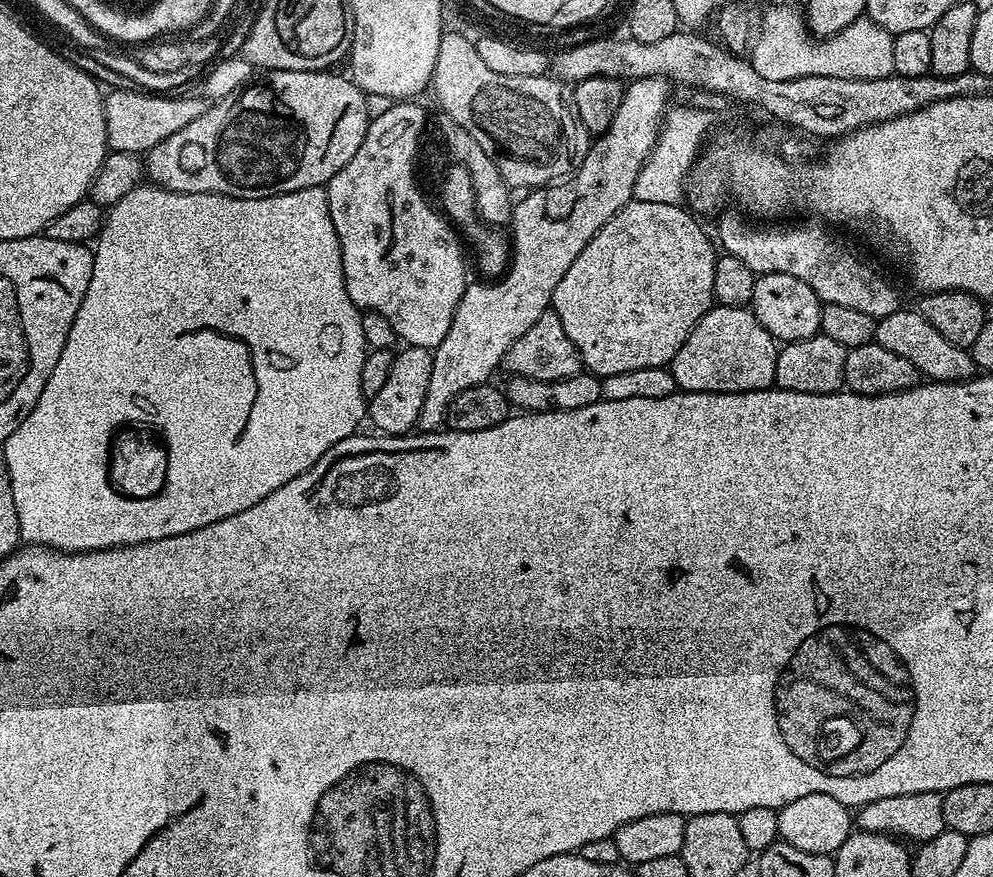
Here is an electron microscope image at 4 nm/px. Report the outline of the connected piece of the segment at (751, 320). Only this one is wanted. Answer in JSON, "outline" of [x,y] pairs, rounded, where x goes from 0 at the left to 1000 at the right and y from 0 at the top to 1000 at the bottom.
{"outline":[[[718,349],[695,376],[695,385],[687,390],[687,399],[679,404],[675,423],[682,444],[687,447],[758,447],[776,442],[781,436],[781,404],[783,389],[763,367],[753,351]]]}

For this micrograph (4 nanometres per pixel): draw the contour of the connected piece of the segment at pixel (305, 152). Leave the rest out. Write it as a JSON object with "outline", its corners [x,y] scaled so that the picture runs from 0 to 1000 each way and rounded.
{"outline":[[[280,80],[279,82],[270,82],[267,91],[251,94],[247,96],[241,105],[236,109],[229,109],[227,114],[219,114],[199,135],[195,135],[195,139],[191,139],[191,144],[183,144],[183,148],[179,148],[179,153],[171,153],[171,157],[167,157],[163,162],[159,162],[159,166],[155,166],[147,176],[147,201],[156,213],[166,214],[172,219],[182,219],[183,221],[224,221],[225,223],[235,223],[236,226],[268,226],[269,223],[279,223],[280,221],[288,221],[296,217],[304,217],[305,214],[320,214],[329,211],[332,203],[336,203],[336,198],[340,198],[340,194],[344,194],[344,189],[348,189],[348,185],[352,185],[352,180],[356,180],[356,176],[361,176],[361,166],[365,166],[365,157],[369,157],[369,148],[373,140],[373,127],[371,128],[372,111],[359,95],[349,86],[337,87],[337,81],[327,80],[324,82],[301,82],[300,80]]]}

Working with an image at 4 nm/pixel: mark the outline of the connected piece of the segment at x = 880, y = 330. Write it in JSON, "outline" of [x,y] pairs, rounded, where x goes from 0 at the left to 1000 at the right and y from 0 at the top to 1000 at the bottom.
{"outline":[[[907,349],[900,358],[892,358],[882,365],[880,390],[888,395],[888,399],[908,404],[908,408],[920,413],[923,425],[936,434],[978,433],[984,423],[976,398],[953,390],[953,385],[949,385],[949,381],[945,381],[945,376],[941,376],[941,372],[933,367],[933,363],[928,363],[926,355],[918,352],[917,356],[914,349]]]}

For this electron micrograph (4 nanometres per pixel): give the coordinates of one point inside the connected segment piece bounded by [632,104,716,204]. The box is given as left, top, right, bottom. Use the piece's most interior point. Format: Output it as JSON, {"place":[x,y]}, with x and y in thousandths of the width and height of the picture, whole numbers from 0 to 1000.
{"place":[668,203]}

